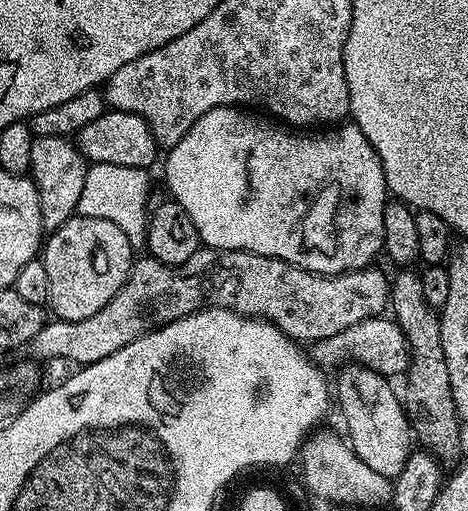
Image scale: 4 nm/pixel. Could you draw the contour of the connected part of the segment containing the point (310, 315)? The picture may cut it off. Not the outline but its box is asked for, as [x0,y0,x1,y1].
[29,247,389,367]

